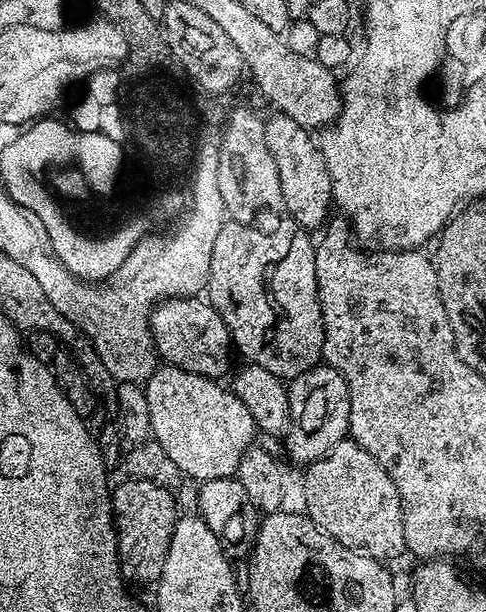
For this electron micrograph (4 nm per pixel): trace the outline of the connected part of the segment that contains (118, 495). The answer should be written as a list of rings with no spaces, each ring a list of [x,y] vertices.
[[[122,478],[122,483],[112,488],[113,523],[117,527],[117,560],[121,562],[122,576],[130,584],[156,584],[163,573],[163,565],[167,561],[167,549],[171,549],[171,537],[175,533],[175,525],[179,518],[174,492],[165,487],[155,485],[151,481],[142,479]]]

